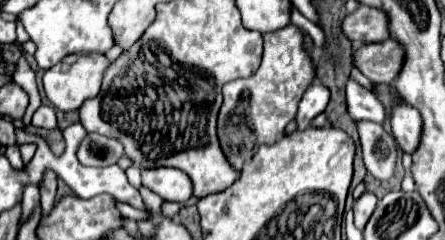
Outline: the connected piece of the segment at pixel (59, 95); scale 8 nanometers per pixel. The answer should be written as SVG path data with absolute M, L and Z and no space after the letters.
M75 52L73 56L65 56L65 60L61 60L61 64L55 64L43 76L43 86L45 86L47 98L51 100L51 104L57 110L63 110L63 112L81 108L81 104L85 100L97 96L103 74L109 68L109 64L111 64L111 60L103 52Z

